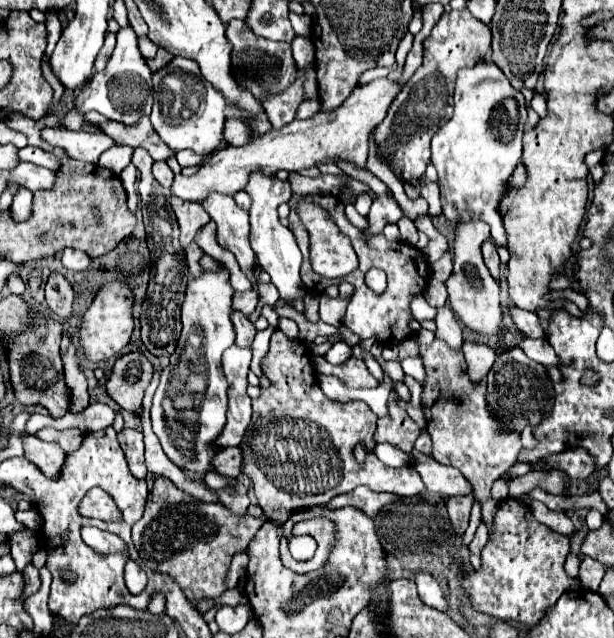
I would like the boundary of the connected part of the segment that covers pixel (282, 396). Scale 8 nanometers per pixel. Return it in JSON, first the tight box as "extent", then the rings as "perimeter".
{"extent":[241,329,425,525],"perimeter":[[[275,329],[261,369],[269,377],[271,387],[261,391],[259,399],[253,401],[253,421],[241,443],[241,451],[245,457],[243,473],[253,477],[255,469],[255,495],[259,505],[265,513],[277,513],[273,525],[283,525],[291,515],[289,509],[297,505],[317,505],[323,501],[315,495],[327,495],[329,501],[359,485],[367,485],[371,491],[389,491],[405,497],[425,491],[425,483],[413,467],[385,467],[375,455],[369,457],[367,467],[361,467],[353,459],[353,447],[359,441],[367,441],[373,451],[377,415],[363,401],[331,401],[317,387],[305,343],[291,341],[283,331]]]}

